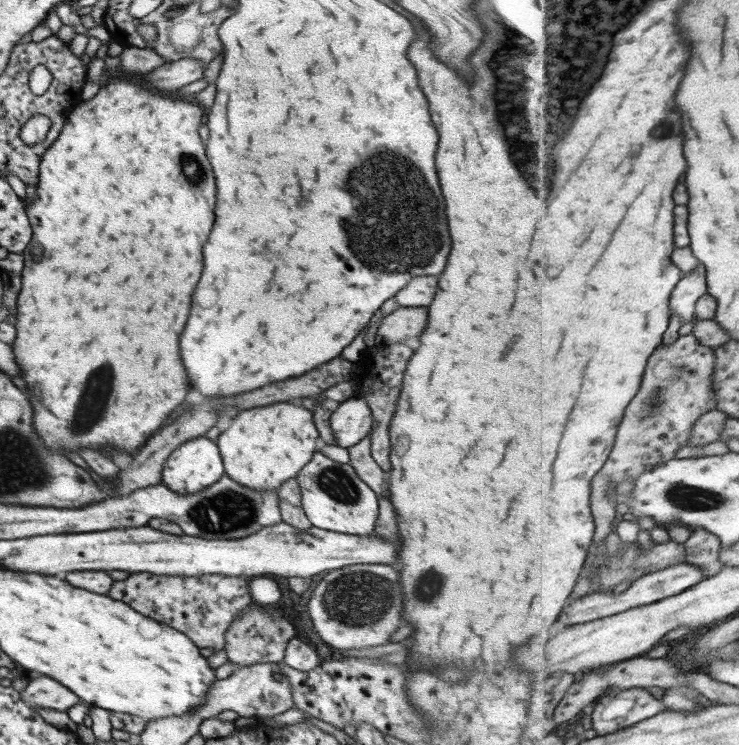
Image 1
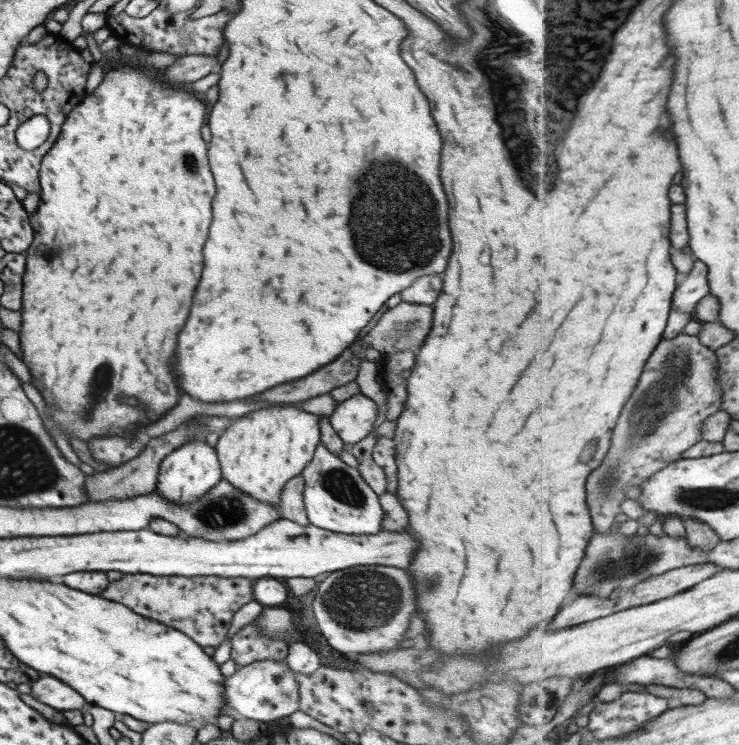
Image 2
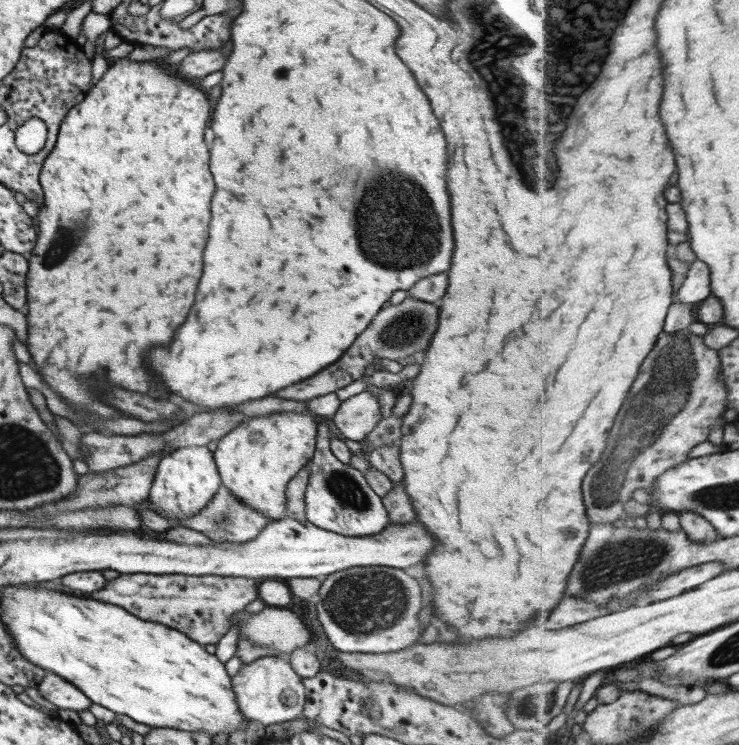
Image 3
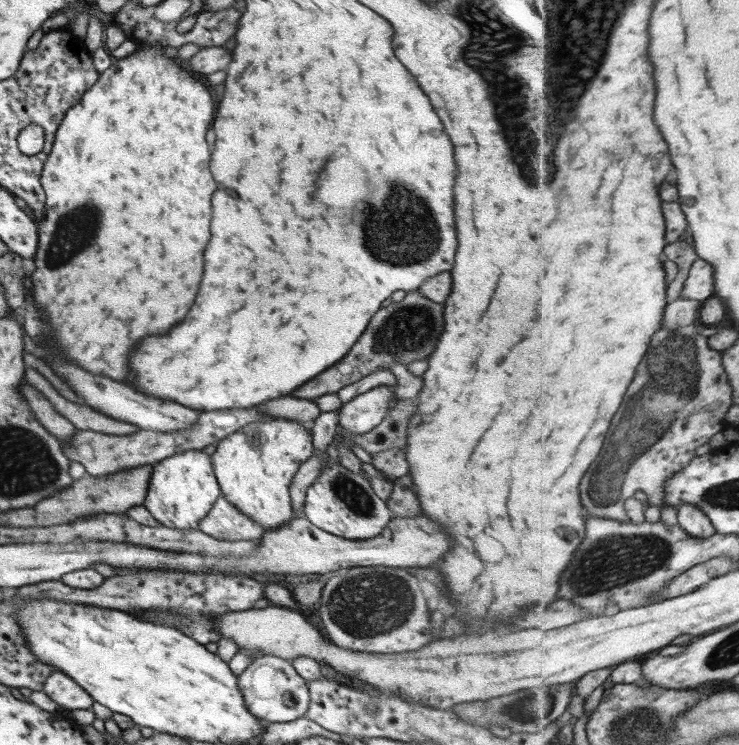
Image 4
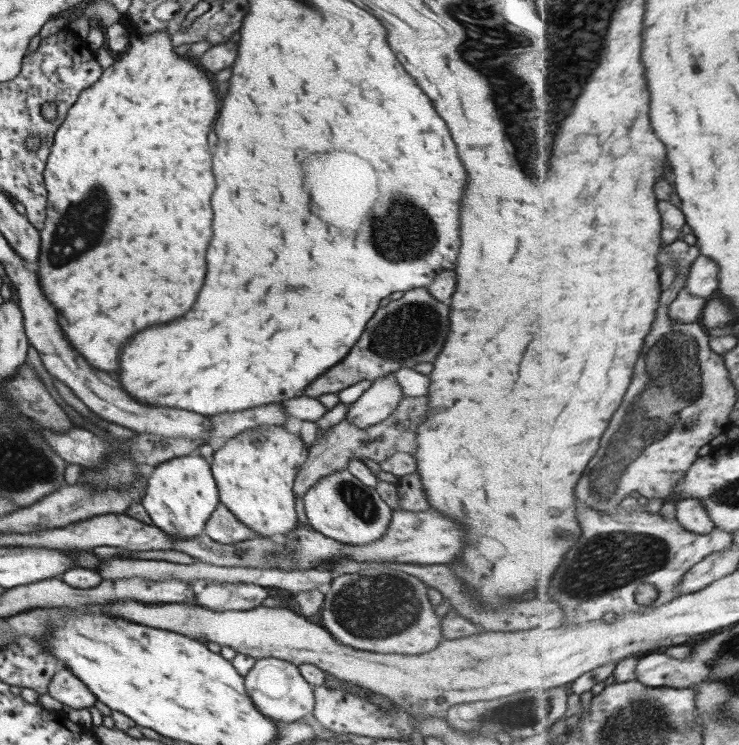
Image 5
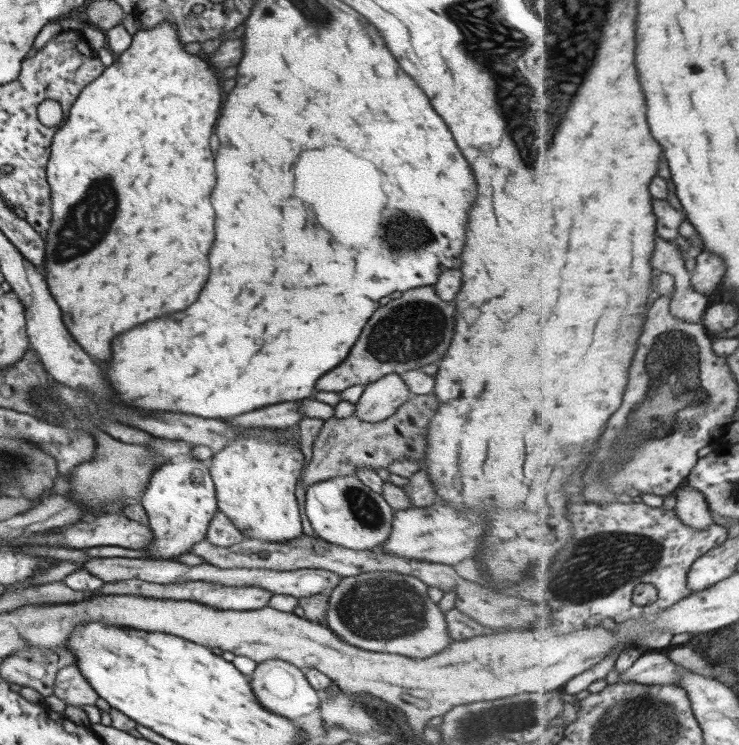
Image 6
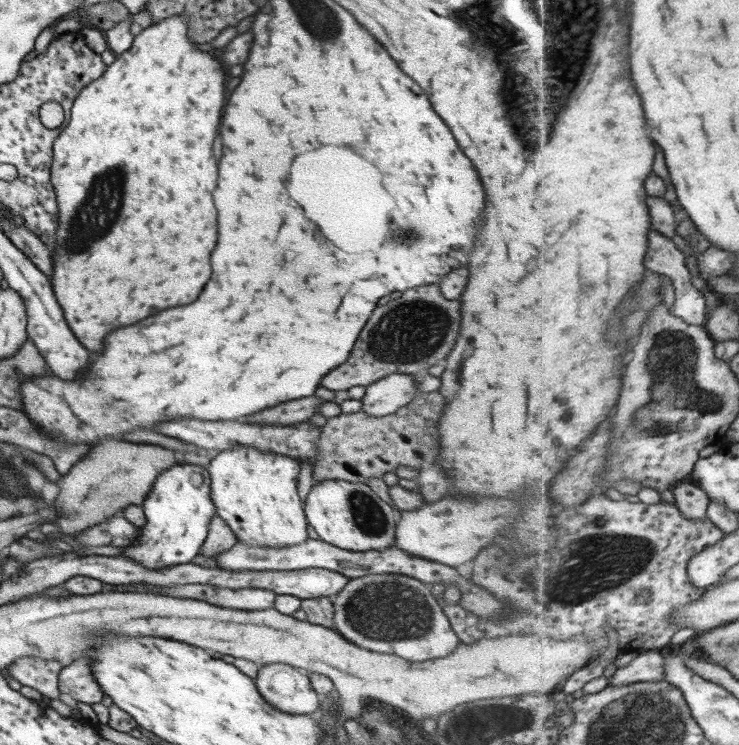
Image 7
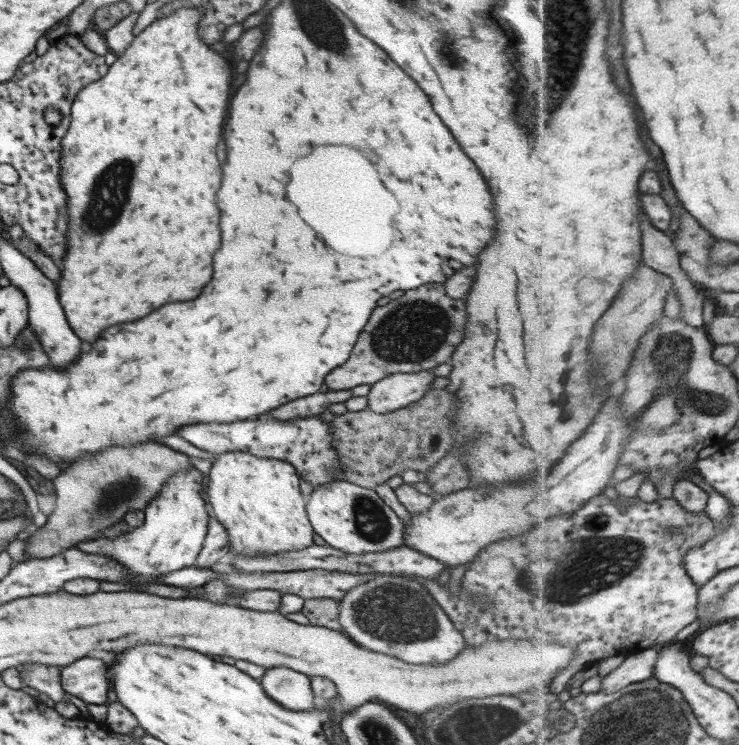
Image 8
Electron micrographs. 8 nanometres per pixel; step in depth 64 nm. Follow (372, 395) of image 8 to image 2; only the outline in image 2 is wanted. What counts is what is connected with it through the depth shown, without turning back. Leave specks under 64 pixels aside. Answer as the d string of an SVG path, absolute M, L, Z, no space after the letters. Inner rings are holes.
M358 393L338 403L328 416L328 422L348 447L371 432L376 415L377 409L373 401Z

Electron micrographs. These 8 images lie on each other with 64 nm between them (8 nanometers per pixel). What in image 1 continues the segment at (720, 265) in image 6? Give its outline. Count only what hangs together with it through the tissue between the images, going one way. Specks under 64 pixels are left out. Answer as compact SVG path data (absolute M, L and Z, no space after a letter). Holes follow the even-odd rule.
M702 263L693 272L680 280L673 291L670 307L672 312L681 316L683 322L694 322L697 301L709 292L706 266Z

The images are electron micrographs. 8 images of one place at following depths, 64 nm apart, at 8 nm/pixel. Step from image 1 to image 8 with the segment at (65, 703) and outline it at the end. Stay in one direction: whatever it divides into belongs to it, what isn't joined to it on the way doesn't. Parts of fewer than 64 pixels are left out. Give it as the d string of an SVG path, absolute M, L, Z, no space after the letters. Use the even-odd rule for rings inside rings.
M101 654L85 655L61 668L60 688L86 704L107 705L109 684L105 678L105 659Z

